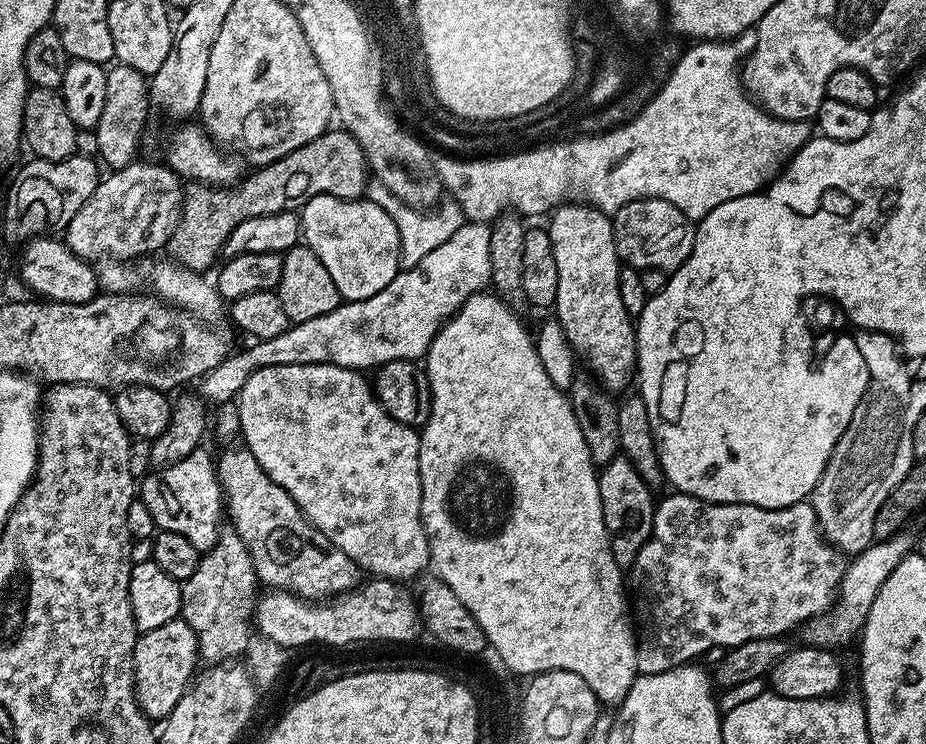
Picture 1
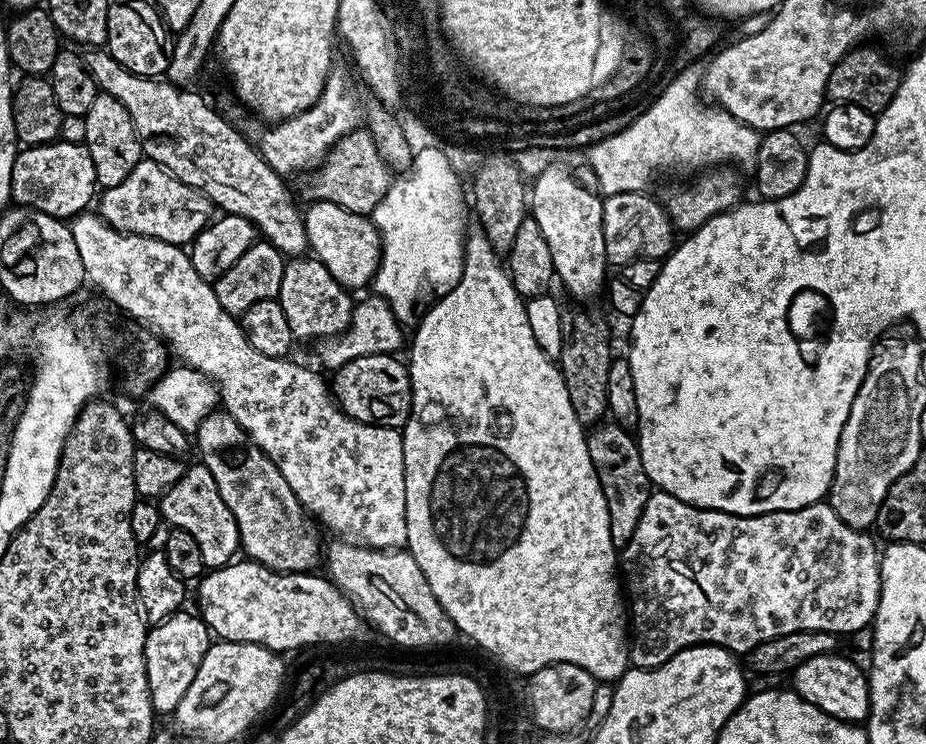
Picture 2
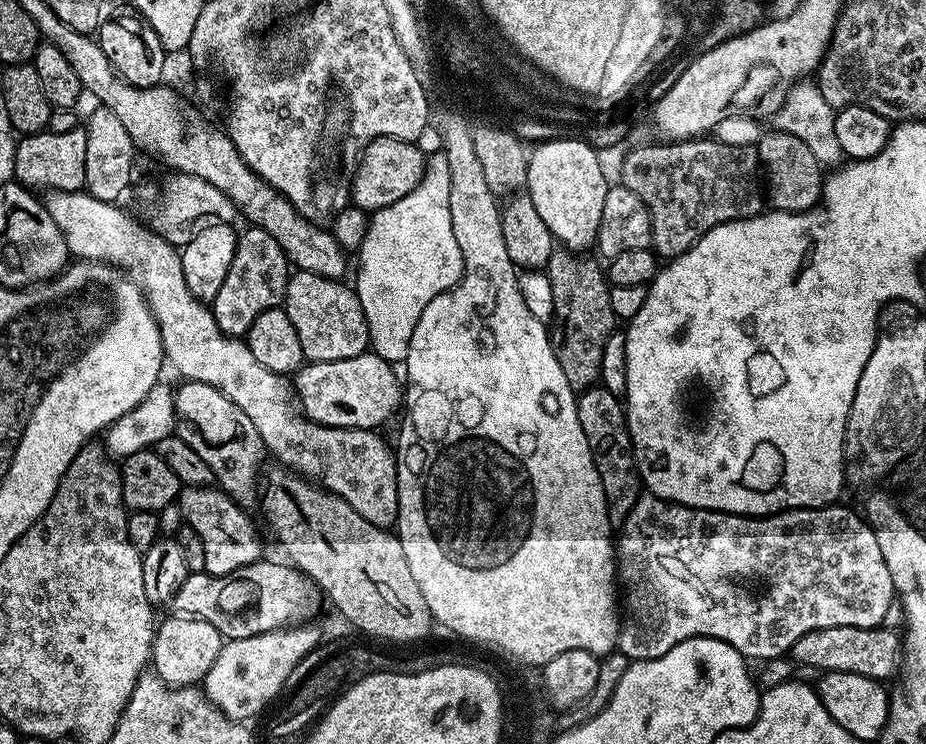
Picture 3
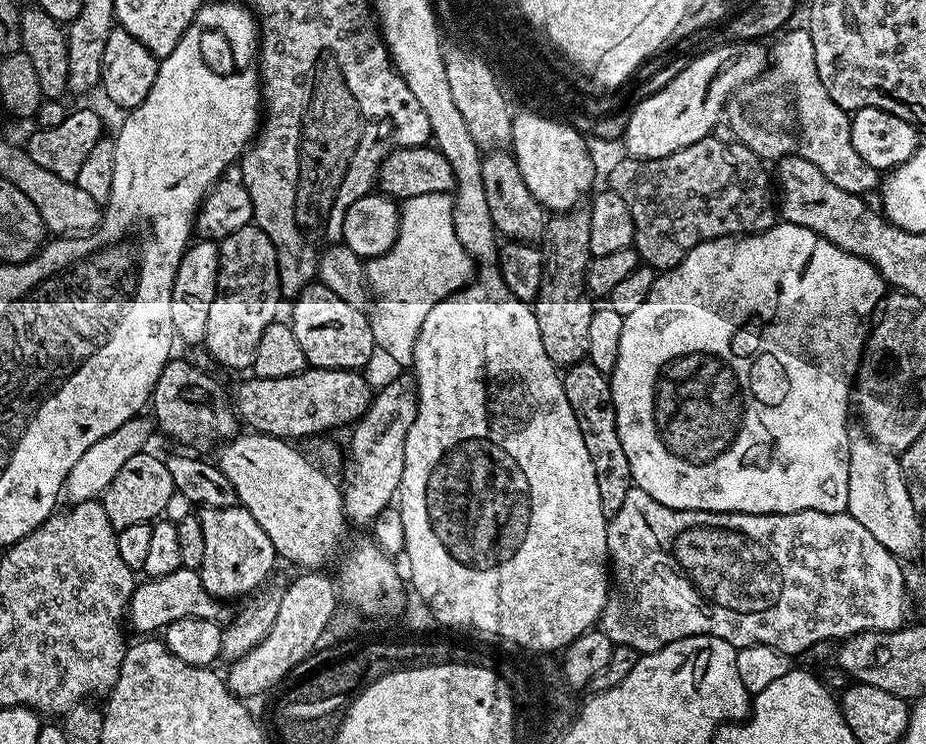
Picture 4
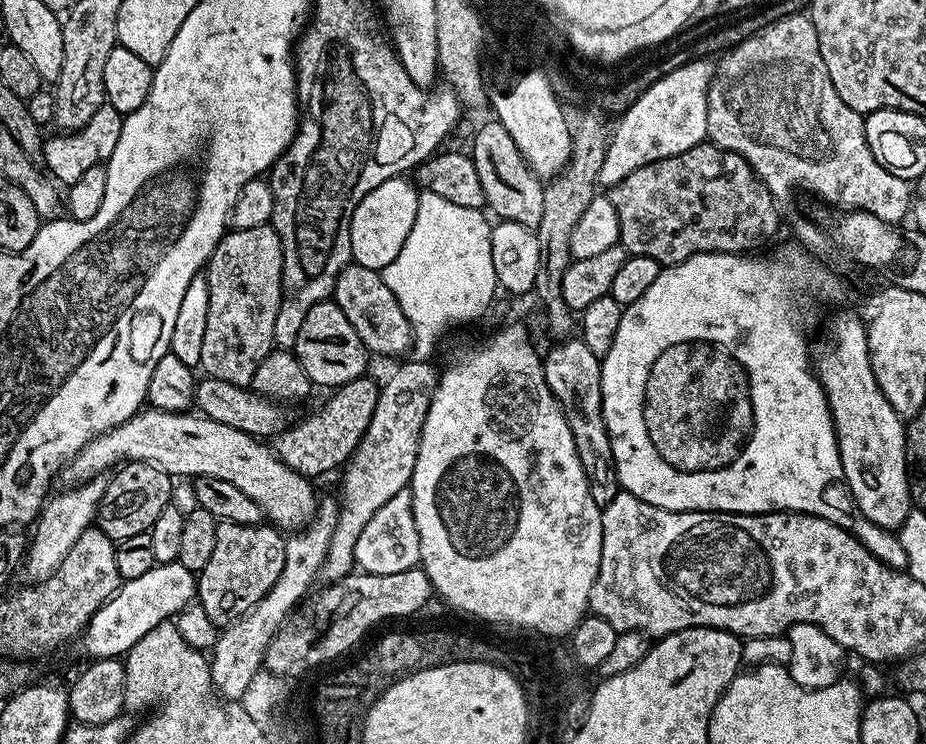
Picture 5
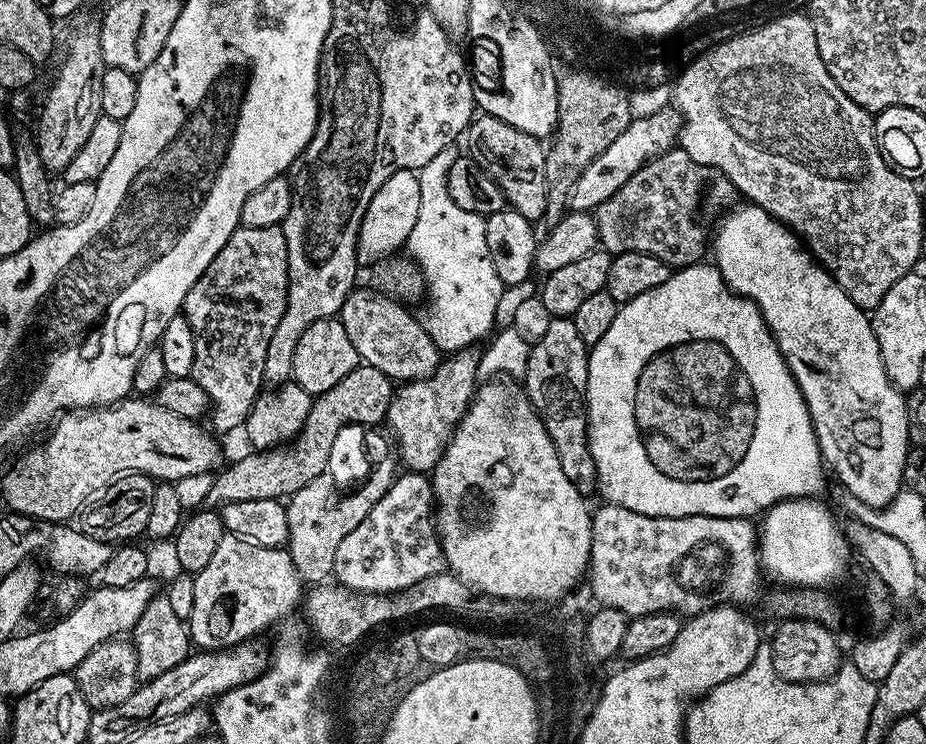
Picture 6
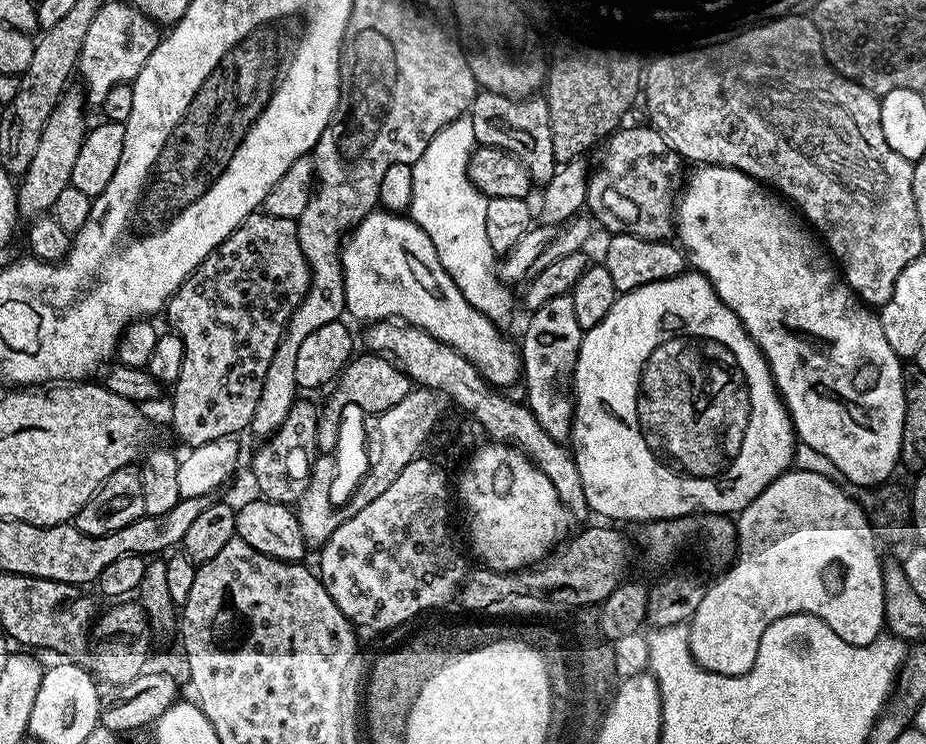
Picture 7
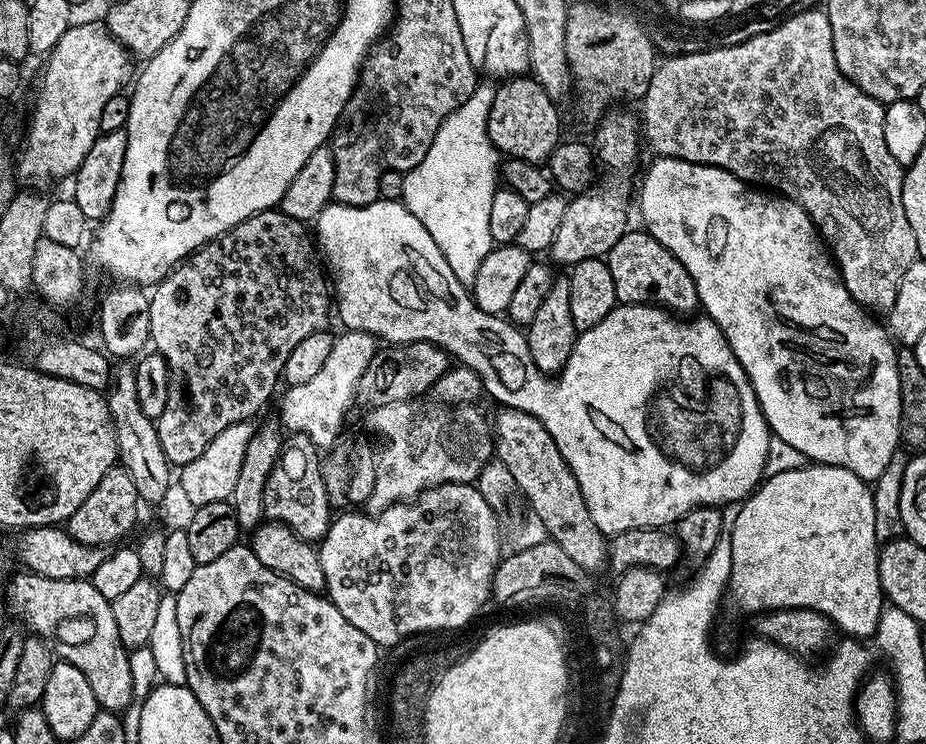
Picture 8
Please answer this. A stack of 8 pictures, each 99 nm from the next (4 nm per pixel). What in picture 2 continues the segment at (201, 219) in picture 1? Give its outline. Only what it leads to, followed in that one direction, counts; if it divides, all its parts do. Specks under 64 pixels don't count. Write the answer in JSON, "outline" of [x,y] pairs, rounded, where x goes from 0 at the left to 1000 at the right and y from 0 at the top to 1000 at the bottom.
{"outline":[[[387,169],[355,202],[350,216],[333,239],[333,249],[328,253],[329,270],[361,272],[369,277],[369,282],[378,282],[388,290],[397,290],[404,282],[404,277],[408,277],[408,272],[417,266],[417,255],[421,255],[425,231],[409,206],[408,196],[396,171]]]}

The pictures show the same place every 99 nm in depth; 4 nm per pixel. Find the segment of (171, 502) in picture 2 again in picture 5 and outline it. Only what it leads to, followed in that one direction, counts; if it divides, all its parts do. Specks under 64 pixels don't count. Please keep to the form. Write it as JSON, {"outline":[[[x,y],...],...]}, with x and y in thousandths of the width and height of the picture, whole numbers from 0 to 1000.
{"outline":[[[234,703],[231,745],[227,745],[227,755],[214,772],[214,810],[230,839],[249,839],[288,798],[305,767],[307,731],[308,722],[284,703]]]}

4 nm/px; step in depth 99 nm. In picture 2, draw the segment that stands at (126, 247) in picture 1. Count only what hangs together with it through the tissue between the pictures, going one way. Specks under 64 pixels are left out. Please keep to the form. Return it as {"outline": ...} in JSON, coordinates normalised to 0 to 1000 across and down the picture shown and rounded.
{"outline":[[[152,212],[149,223],[145,223],[145,228],[140,228],[140,234],[127,245],[127,250],[111,254],[107,259],[106,274],[107,269],[107,290],[126,312],[161,317],[195,331],[206,329],[231,290],[228,269],[210,255],[210,250],[201,250],[201,245],[188,239],[175,222],[159,212]]]}

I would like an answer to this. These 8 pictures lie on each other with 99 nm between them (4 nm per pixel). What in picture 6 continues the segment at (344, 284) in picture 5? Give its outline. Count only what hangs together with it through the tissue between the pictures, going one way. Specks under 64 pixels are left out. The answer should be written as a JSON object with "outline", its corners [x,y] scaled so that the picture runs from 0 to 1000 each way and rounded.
{"outline":[[[386,384],[374,401],[365,427],[392,488],[413,497],[425,513],[460,511],[476,489],[477,474],[451,425],[449,430],[448,422],[431,407],[435,409],[427,397],[402,384]]]}

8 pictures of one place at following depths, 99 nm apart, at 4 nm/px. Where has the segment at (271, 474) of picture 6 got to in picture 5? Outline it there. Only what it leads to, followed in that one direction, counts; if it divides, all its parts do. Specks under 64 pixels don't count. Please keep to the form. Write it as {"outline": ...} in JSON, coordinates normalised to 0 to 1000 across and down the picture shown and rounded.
{"outline":[[[396,504],[380,511],[357,528],[359,532],[342,554],[334,556],[329,565],[312,569],[311,574],[297,587],[296,606],[298,614],[313,632],[334,642],[350,640],[353,634],[366,630],[376,622],[392,589],[396,573],[404,558],[411,523],[409,515],[397,511]]]}

